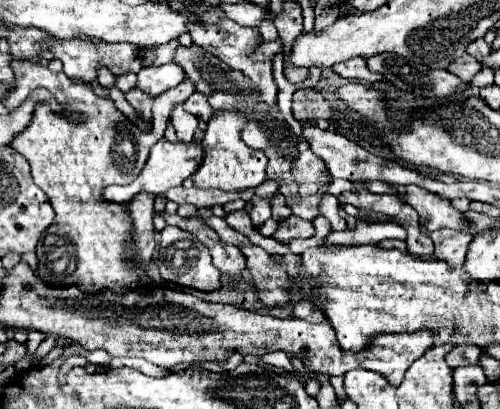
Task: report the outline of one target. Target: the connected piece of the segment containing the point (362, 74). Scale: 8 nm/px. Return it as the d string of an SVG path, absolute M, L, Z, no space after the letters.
M351 58L351 60L345 60L345 62L339 62L333 66L333 70L343 76L343 78L351 78L351 80L367 80L367 82L379 82L379 80L385 80L381 74L377 72L371 72L367 68L367 62L365 58Z

